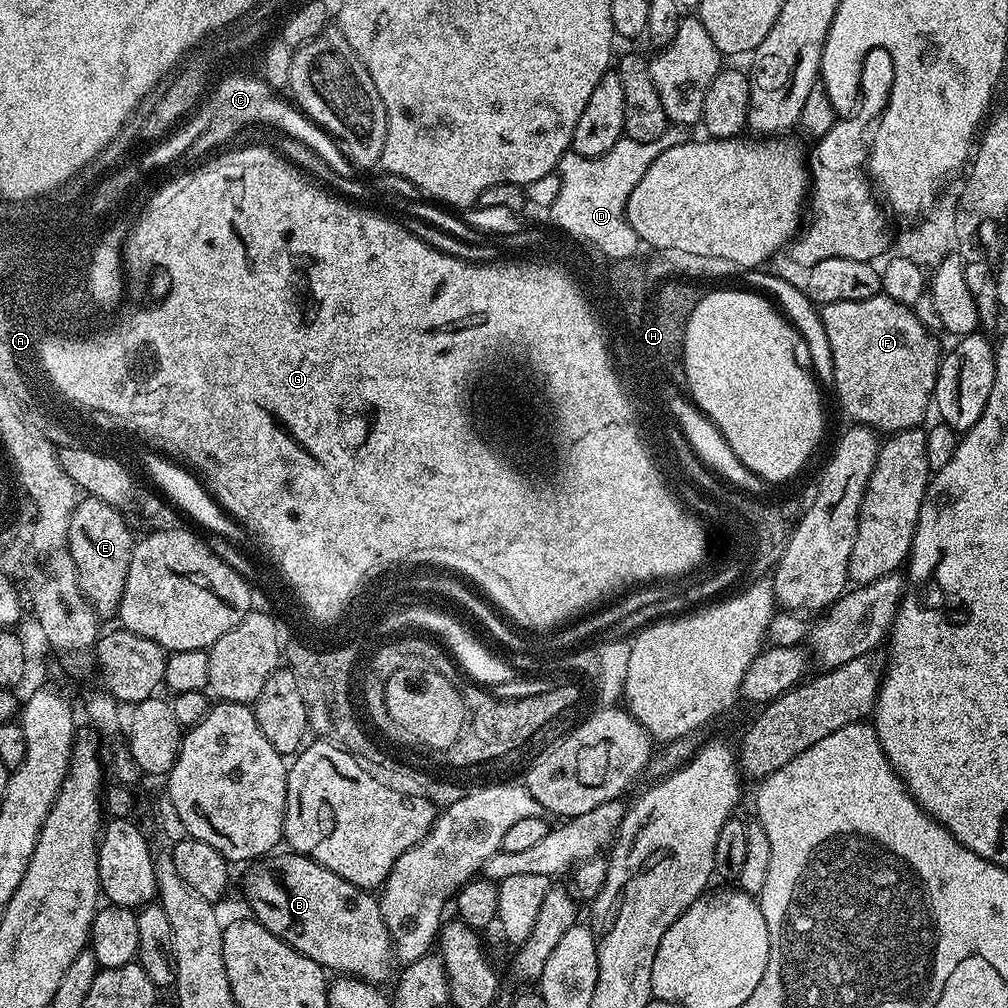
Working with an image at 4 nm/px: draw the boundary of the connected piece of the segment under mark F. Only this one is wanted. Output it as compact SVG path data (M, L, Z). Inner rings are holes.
M878 295L874 298L866 298L858 302L830 302L823 305L819 309L822 320L822 325L826 328L826 335L830 340L830 349L833 354L833 378L835 380L834 390L836 396L840 399L840 404L844 407L844 412L849 416L849 421L855 422L857 425L870 428L880 434L891 434L894 432L901 432L907 428L915 428L923 425L925 422L924 415L930 412L930 405L934 400L934 393L936 391L936 379L938 378L938 370L940 369L940 362L942 359L942 347L935 340L933 333L929 331L926 325L915 317L913 309L902 302L894 302L894 298L886 295Z

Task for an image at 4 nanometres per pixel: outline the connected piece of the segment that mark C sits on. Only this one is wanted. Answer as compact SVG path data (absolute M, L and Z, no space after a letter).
M232 74L214 88L215 86L185 121L184 127L187 127L184 132L187 137L184 142L186 145L194 145L208 134L214 135L215 142L220 144L234 137L246 126L264 124L276 128L272 130L278 131L281 135L294 137L305 143L340 177L350 174L350 165L341 154L339 144L320 125L313 123L308 116L304 115L287 97L282 98L283 95L261 77Z

